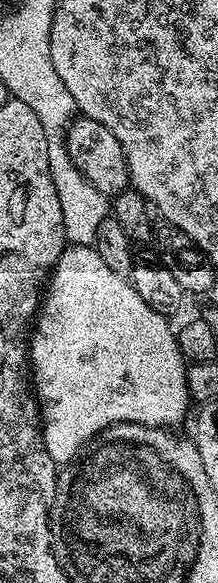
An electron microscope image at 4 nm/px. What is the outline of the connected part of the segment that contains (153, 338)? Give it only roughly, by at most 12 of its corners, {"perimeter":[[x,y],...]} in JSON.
{"perimeter":[[94,246],[51,270],[29,363],[43,440],[175,429],[193,403],[168,316]]}

